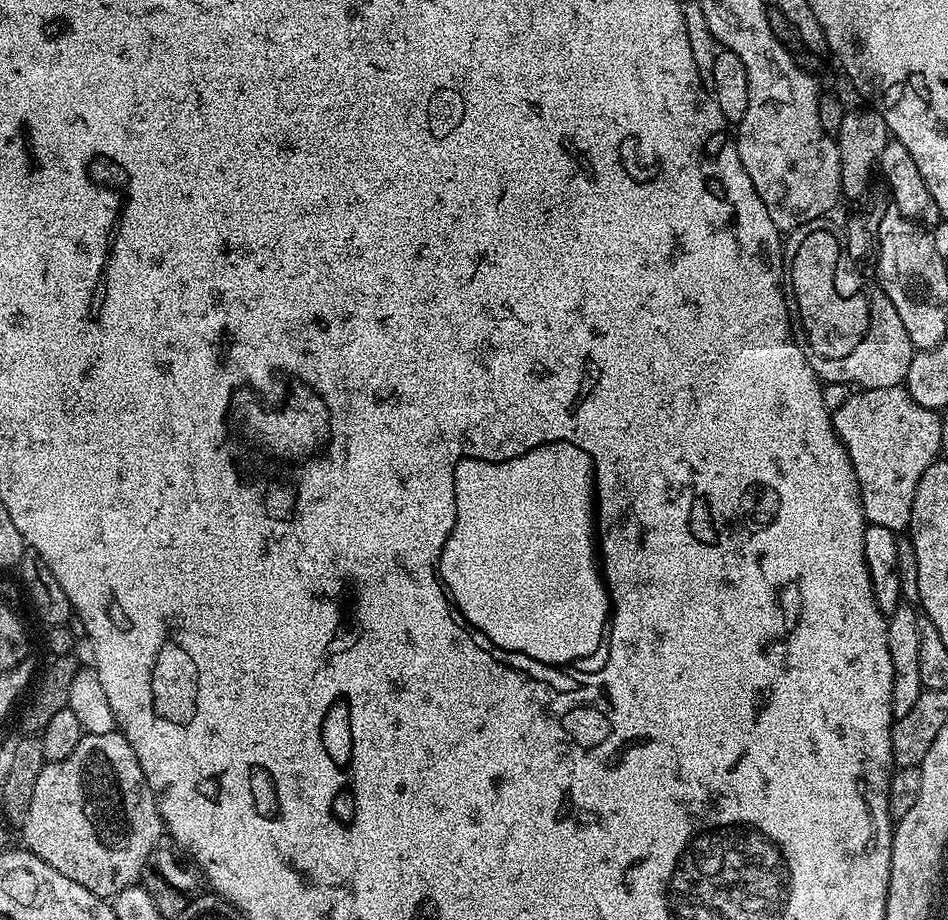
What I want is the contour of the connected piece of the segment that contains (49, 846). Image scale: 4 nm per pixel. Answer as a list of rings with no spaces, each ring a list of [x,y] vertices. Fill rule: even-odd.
[[[119,730],[110,734],[86,734],[78,742],[78,746],[74,746],[74,751],[67,758],[62,758],[62,762],[45,763],[42,774],[38,774],[38,783],[34,785],[34,798],[30,802],[30,810],[24,815],[22,827],[24,827],[23,847],[33,852],[38,858],[42,858],[42,862],[54,866],[54,870],[58,870],[58,874],[66,874],[66,878],[74,878],[74,882],[78,882],[78,886],[86,886],[86,890],[105,898],[117,896],[119,892],[126,890],[143,877],[144,869],[148,867],[150,854],[161,843],[160,835],[163,837],[166,832],[154,794],[150,790],[147,778],[142,774],[142,766],[134,754],[130,742]]]

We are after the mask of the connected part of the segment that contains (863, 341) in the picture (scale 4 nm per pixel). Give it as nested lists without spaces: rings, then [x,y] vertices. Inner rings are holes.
[[[864,278],[864,294],[874,304],[874,316],[868,320],[868,324],[864,324],[864,330],[858,336],[856,352],[840,364],[818,364],[814,366],[814,370],[821,381],[828,383],[829,380],[832,384],[856,384],[852,386],[860,390],[903,385],[914,355],[910,334],[906,334],[906,329],[898,319],[898,310],[894,310],[890,298],[886,298],[884,291],[871,279]]]

